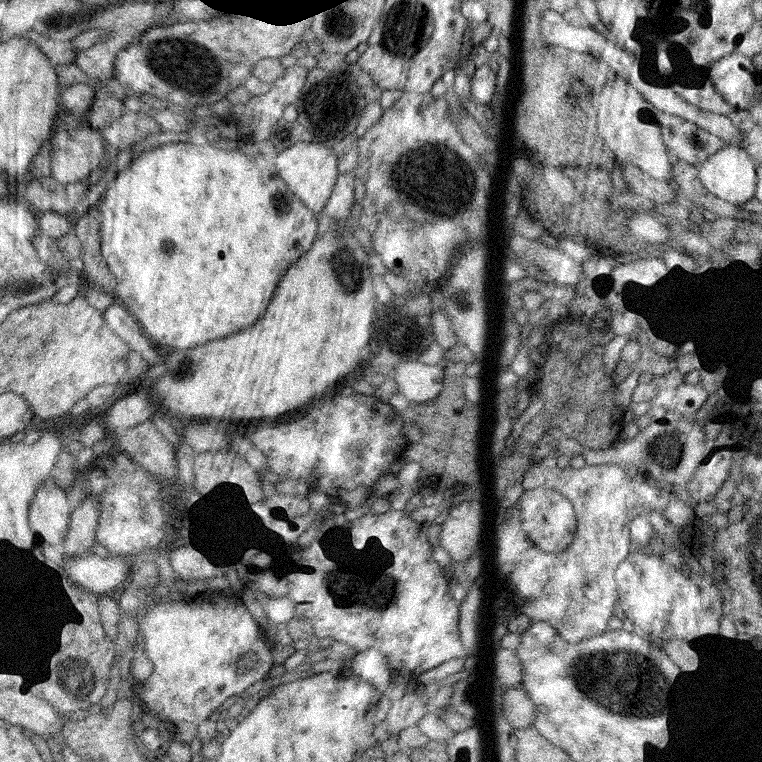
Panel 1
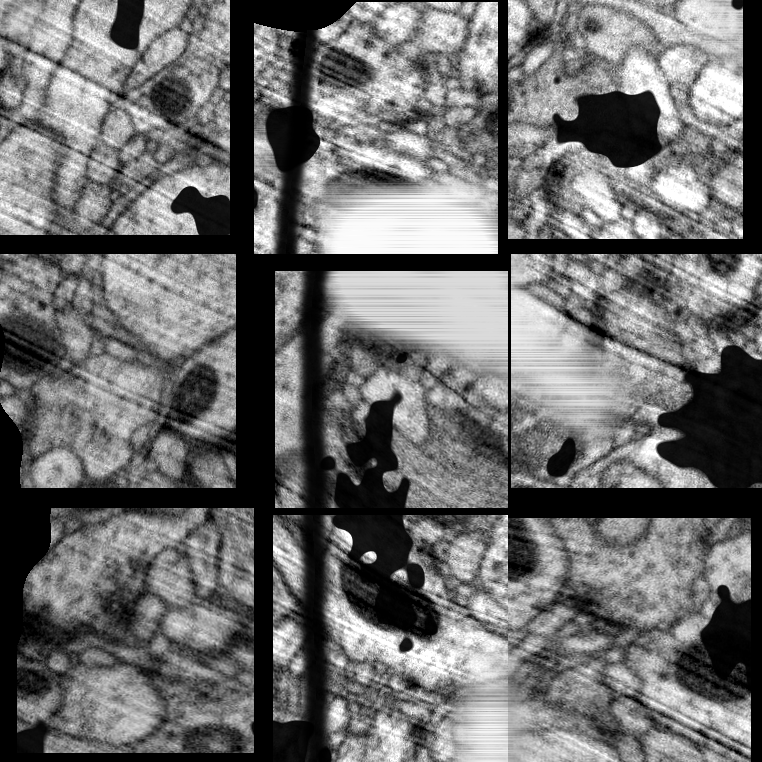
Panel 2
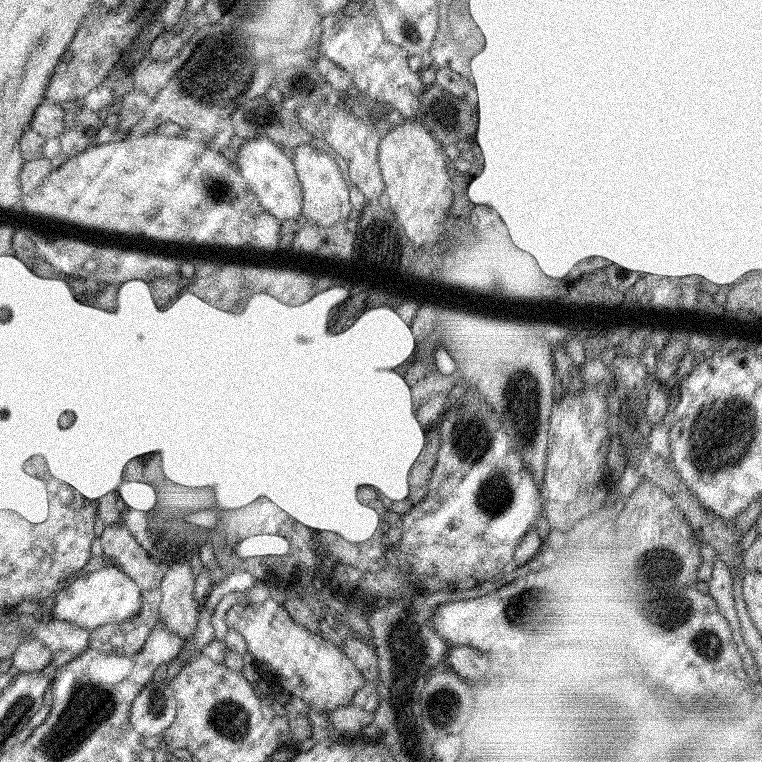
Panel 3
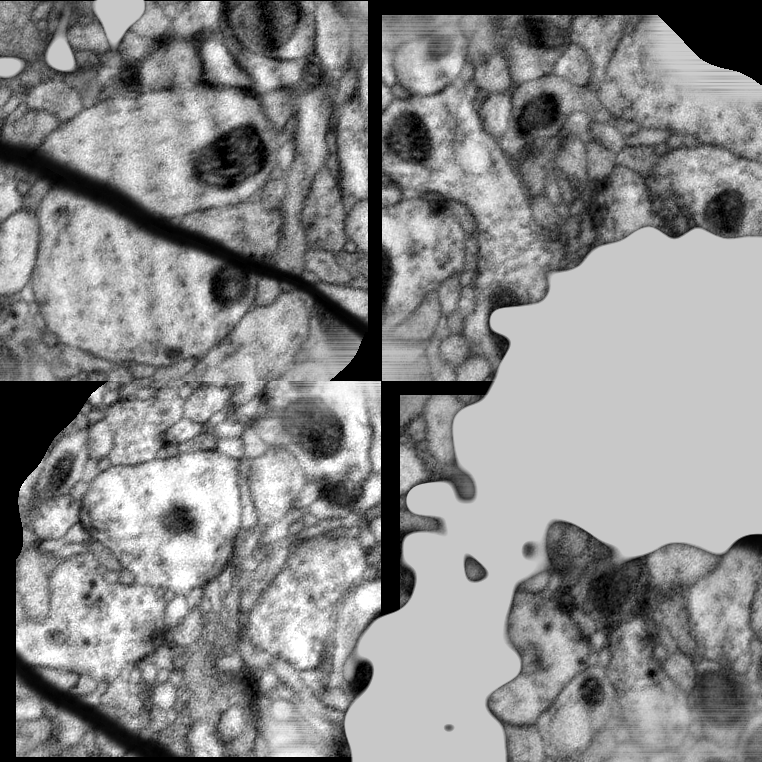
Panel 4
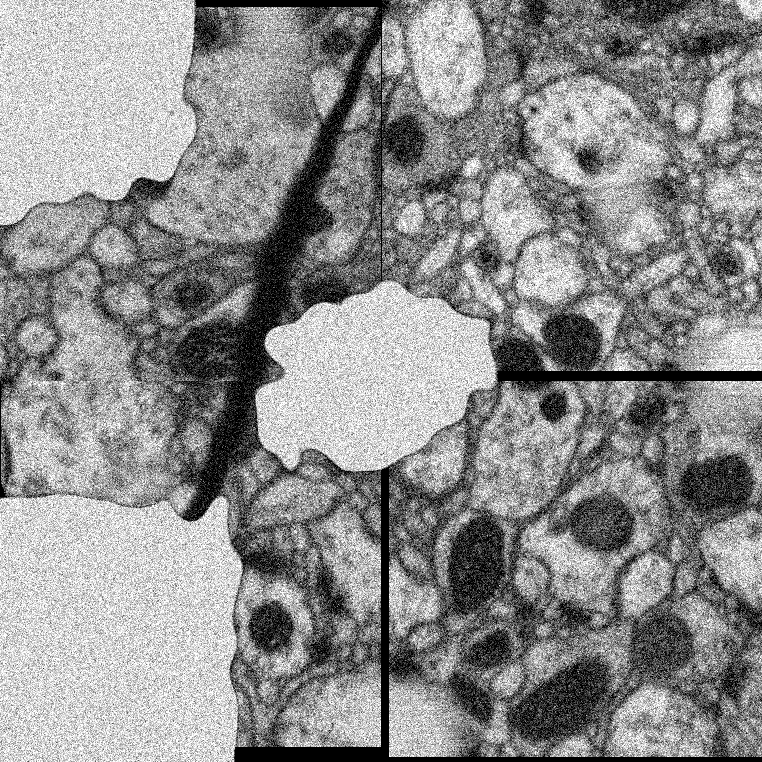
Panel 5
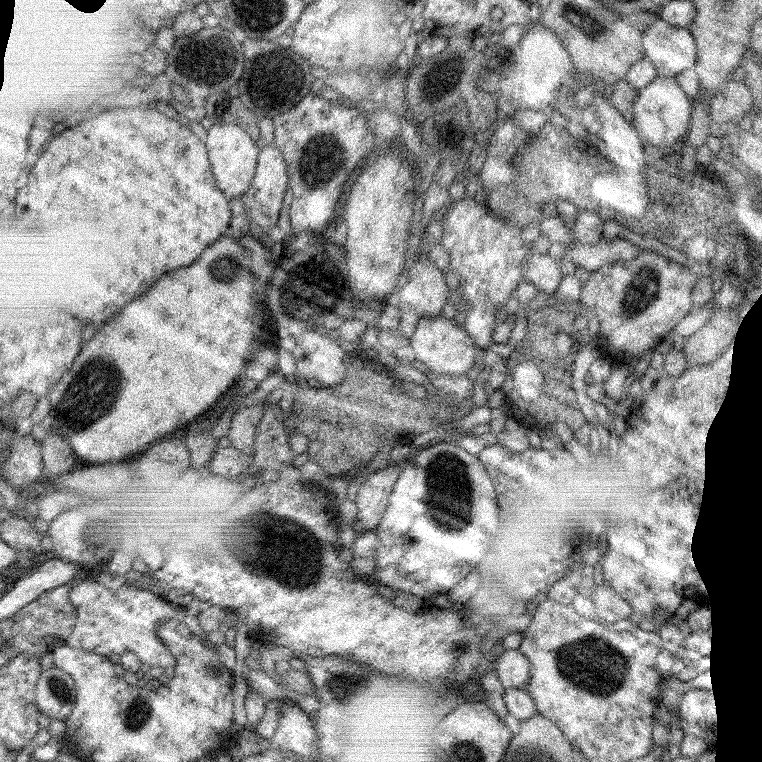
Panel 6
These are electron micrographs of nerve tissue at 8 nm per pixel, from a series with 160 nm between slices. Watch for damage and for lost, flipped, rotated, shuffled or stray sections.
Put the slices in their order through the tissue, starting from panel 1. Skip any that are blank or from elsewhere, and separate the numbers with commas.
1, 2, 6, 4, 3, 5

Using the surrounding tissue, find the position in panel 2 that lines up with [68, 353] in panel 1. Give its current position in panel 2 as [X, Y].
[104, 401]

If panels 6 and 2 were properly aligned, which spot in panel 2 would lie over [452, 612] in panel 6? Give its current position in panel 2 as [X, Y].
[535, 639]

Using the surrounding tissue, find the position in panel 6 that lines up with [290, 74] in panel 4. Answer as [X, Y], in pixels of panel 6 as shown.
[54, 506]

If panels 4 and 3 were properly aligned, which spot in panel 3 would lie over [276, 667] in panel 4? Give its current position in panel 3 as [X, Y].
[579, 365]

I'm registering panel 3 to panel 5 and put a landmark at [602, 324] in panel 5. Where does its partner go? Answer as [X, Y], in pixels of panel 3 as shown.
[545, 379]

